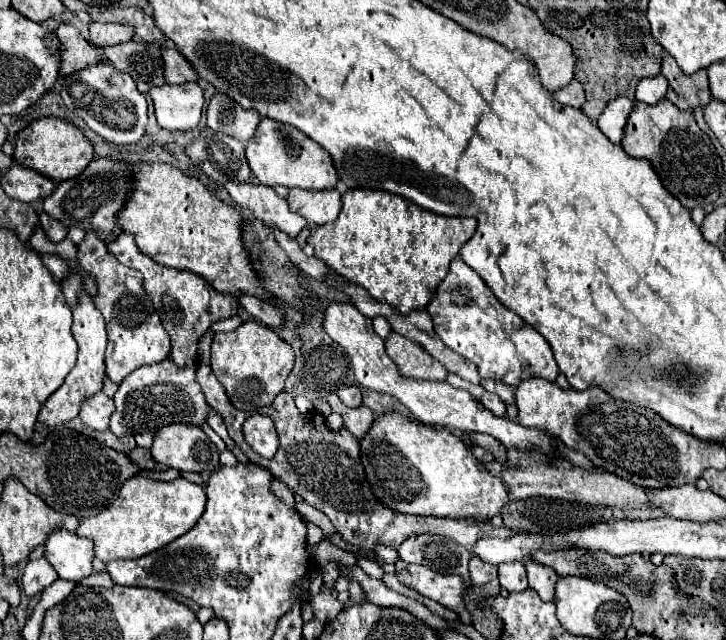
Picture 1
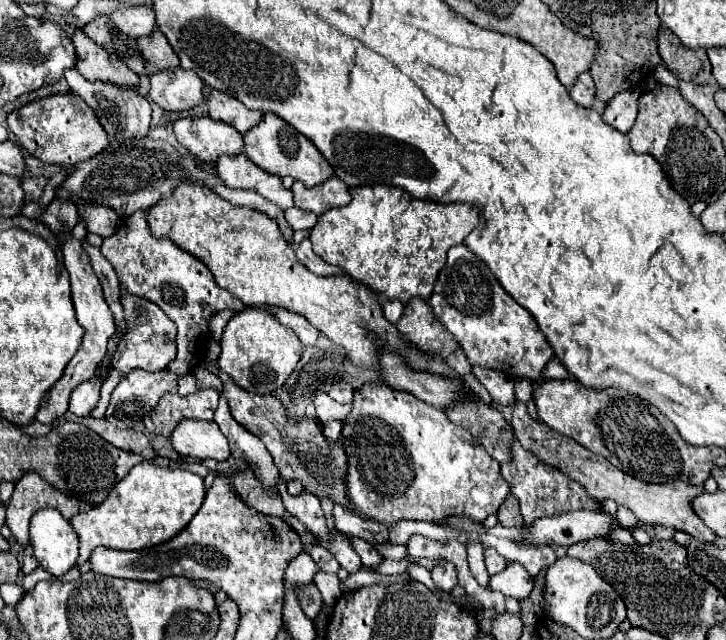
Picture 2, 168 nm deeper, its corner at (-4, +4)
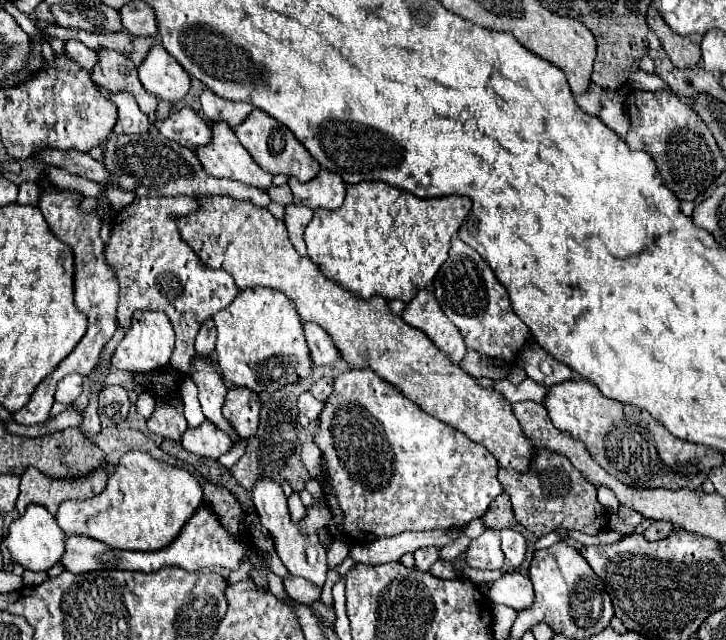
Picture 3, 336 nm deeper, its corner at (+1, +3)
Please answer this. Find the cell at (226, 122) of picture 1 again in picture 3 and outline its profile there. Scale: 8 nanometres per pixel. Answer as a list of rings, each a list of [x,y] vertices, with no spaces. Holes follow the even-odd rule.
[[[206,89],[200,95],[200,103],[202,103],[202,111],[206,115],[206,119],[210,123],[222,121],[230,127],[240,125],[248,113],[254,109],[250,103],[234,103],[234,101],[224,101],[222,97],[218,97],[216,93],[212,93],[210,89]]]

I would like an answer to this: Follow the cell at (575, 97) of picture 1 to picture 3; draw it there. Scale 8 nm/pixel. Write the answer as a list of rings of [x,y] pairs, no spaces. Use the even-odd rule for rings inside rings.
[[[592,83],[592,85],[588,87],[588,91],[584,91],[582,95],[576,97],[576,103],[578,103],[580,109],[584,109],[588,115],[598,115],[600,109],[602,109],[602,95],[604,95],[604,91]]]

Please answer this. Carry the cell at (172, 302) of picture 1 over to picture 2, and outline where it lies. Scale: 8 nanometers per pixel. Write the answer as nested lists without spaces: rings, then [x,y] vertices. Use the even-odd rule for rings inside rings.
[[[147,210],[129,214],[117,232],[103,240],[101,254],[113,264],[119,284],[133,296],[141,296],[157,304],[177,324],[177,358],[167,366],[173,374],[191,372],[205,358],[205,342],[209,338],[209,318],[221,310],[243,310],[245,304],[231,292],[217,286],[209,268],[179,248],[171,240],[155,238],[145,220]]]

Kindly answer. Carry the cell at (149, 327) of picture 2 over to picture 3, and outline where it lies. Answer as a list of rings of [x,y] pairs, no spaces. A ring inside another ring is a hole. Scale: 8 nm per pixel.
[[[136,311],[132,315],[132,323],[118,345],[116,353],[112,355],[112,365],[122,371],[132,371],[132,373],[144,373],[144,371],[158,371],[168,365],[170,355],[174,351],[174,329],[168,321],[168,317],[160,311],[148,313],[148,311]]]

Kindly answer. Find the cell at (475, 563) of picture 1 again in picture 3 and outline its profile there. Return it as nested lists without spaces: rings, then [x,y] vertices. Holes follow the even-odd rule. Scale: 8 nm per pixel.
[[[486,529],[480,537],[470,541],[466,563],[476,569],[500,569],[504,565],[504,553],[500,549],[500,531]]]

